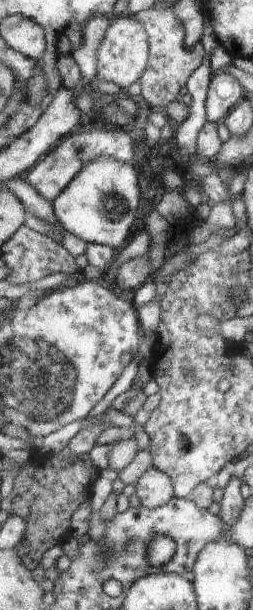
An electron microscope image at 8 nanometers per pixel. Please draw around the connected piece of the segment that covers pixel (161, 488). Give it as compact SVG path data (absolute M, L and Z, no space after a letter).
M156 466L151 468L138 481L137 496L143 506L148 508L162 508L170 504L176 497L174 479Z

